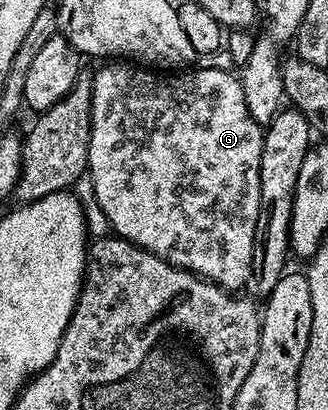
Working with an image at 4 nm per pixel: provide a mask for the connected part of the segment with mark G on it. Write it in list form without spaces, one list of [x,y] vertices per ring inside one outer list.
[[[109,63],[106,69],[92,74],[93,114],[91,115],[91,139],[89,140],[89,168],[95,199],[107,215],[109,228],[118,237],[138,245],[143,251],[163,259],[180,269],[213,282],[226,291],[237,291],[250,284],[253,275],[253,252],[255,251],[255,223],[259,223],[259,163],[263,151],[263,127],[247,111],[240,80],[228,69],[199,69],[166,75],[129,63]]]

